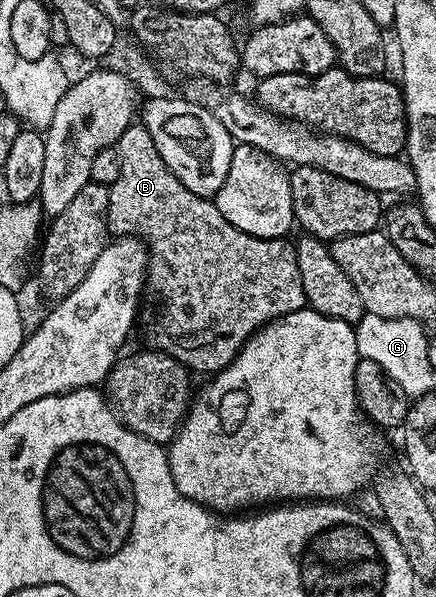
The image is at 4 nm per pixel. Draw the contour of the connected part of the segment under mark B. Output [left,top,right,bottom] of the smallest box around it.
[108,122,308,374]

